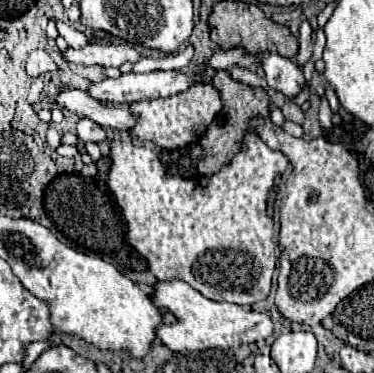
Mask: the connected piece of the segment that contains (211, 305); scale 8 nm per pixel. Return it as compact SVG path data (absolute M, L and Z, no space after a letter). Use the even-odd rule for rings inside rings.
M182 280L172 282L158 282L152 292L152 300L160 308L168 308L176 314L176 324L164 324L158 328L158 338L172 350L172 352L200 352L208 348L236 348L240 344L252 344L258 340L266 340L274 332L274 322L264 312L246 310L240 304L230 302L216 302L202 296L198 290L190 288L190 284Z

